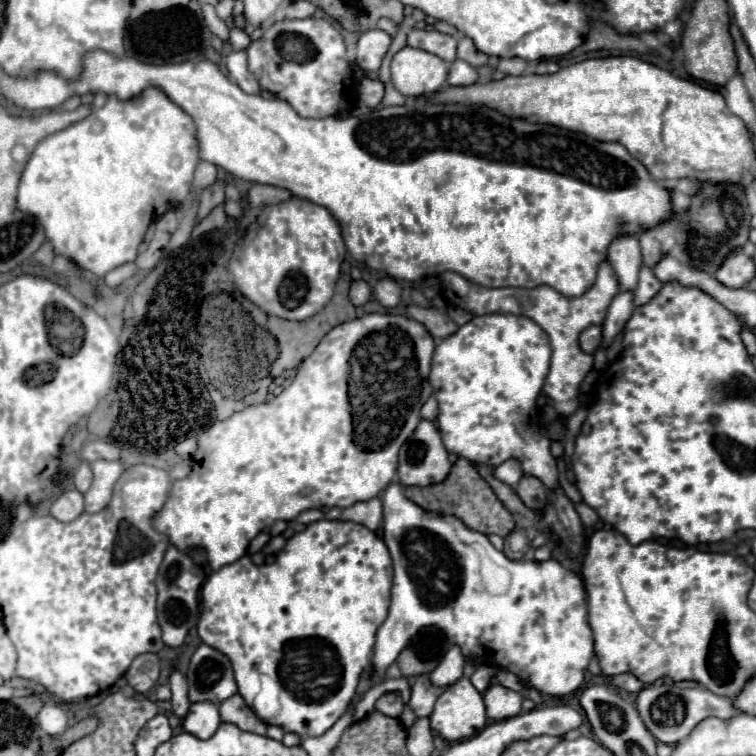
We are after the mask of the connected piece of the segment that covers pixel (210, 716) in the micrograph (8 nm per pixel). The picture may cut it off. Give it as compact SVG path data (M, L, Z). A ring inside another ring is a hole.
M195 702L189 706L189 712L181 720L183 730L197 738L211 738L221 724L219 710L209 702Z

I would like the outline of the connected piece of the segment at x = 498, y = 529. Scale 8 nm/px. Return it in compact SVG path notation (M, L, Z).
M459 458L443 482L429 484L429 486L409 486L405 488L405 496L413 500L417 506L425 508L427 512L457 516L469 530L475 530L481 534L499 534L501 538L505 538L515 528L513 516L509 514L509 510L499 502L495 492L479 476L477 468L467 458Z

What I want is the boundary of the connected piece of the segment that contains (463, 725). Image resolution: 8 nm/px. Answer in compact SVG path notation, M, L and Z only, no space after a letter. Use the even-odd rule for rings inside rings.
M459 678L439 696L429 720L445 740L467 740L487 724L483 698L469 678Z

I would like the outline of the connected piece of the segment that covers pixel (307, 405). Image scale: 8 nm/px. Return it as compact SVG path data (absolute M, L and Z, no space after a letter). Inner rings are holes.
M365 314L361 318L355 318L351 322L343 322L343 324L335 326L319 342L319 346L313 350L313 354L309 358L305 358L305 362L303 362L301 370L295 374L293 382L279 396L275 396L271 402L255 404L255 406L249 406L241 412L235 412L231 418L227 418L223 422L213 422L211 428L207 428L197 438L199 446L197 446L197 452L193 454L193 462L191 462L193 466L191 466L189 476L173 482L165 506L161 508L161 512L157 512L157 516L153 516L153 526L159 532L163 532L165 536L169 536L169 542L173 546L181 548L181 552L189 552L191 548L207 550L211 570L219 570L221 566L239 560L247 552L249 542L261 530L269 528L277 520L293 520L303 510L311 510L311 508L333 508L333 506L347 508L359 500L369 500L369 498L377 496L393 480L393 476L397 472L397 452L399 452L401 444L413 434L415 426L421 420L419 410L425 404L425 400L433 394L433 388L429 384L433 350L435 350L435 342L433 342L431 334L425 330L425 326L411 320L411 318L403 318L403 316Z

